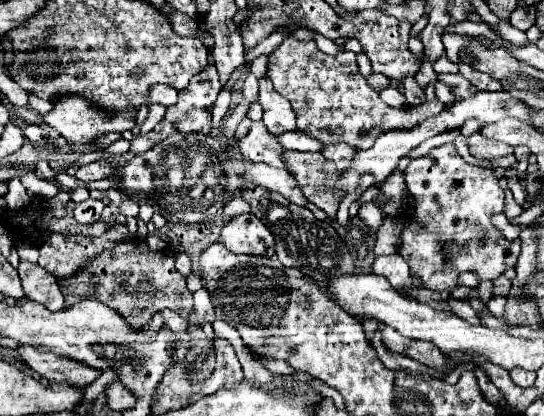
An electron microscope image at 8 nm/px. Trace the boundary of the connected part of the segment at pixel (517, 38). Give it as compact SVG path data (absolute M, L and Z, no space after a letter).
M500 20L496 26L490 26L490 24L486 24L490 30L494 30L500 38L504 38L504 40L508 40L508 42L512 42L512 44L526 44L528 40L526 40L526 34L524 32L520 32L520 30L516 30L508 20Z

